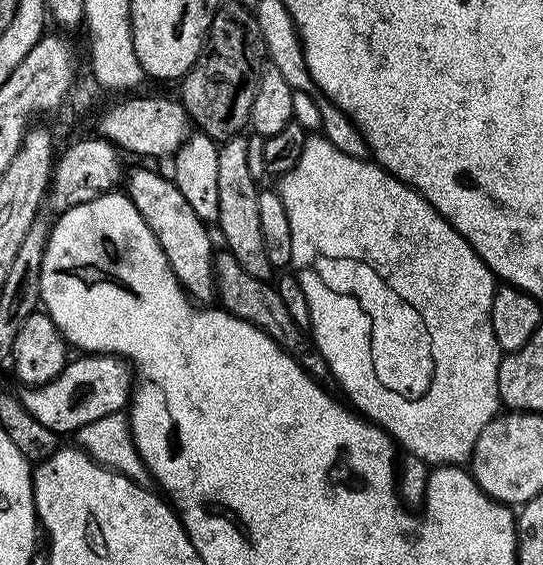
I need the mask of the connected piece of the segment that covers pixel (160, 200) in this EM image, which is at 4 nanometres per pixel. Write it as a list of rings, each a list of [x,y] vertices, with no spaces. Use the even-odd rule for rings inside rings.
[[[141,167],[133,170],[125,179],[125,193],[129,200],[139,209],[143,221],[147,221],[147,229],[155,233],[159,241],[159,249],[167,257],[167,265],[171,265],[171,273],[179,281],[190,299],[201,305],[209,305],[215,299],[215,280],[213,264],[215,262],[215,246],[209,236],[206,220],[191,209],[189,202],[184,199],[181,191],[168,176],[167,178],[151,169]]]

